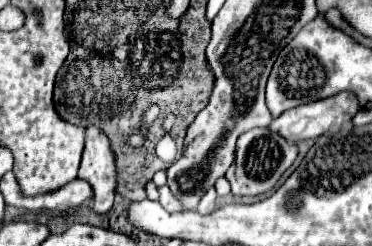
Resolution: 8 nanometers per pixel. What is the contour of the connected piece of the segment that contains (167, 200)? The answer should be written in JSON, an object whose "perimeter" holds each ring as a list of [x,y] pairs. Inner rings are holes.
{"perimeter":[[[164,185],[164,187],[158,187],[158,191],[160,191],[160,203],[164,205],[164,207],[168,207],[170,211],[184,211],[184,205],[172,195],[172,191]]]}

